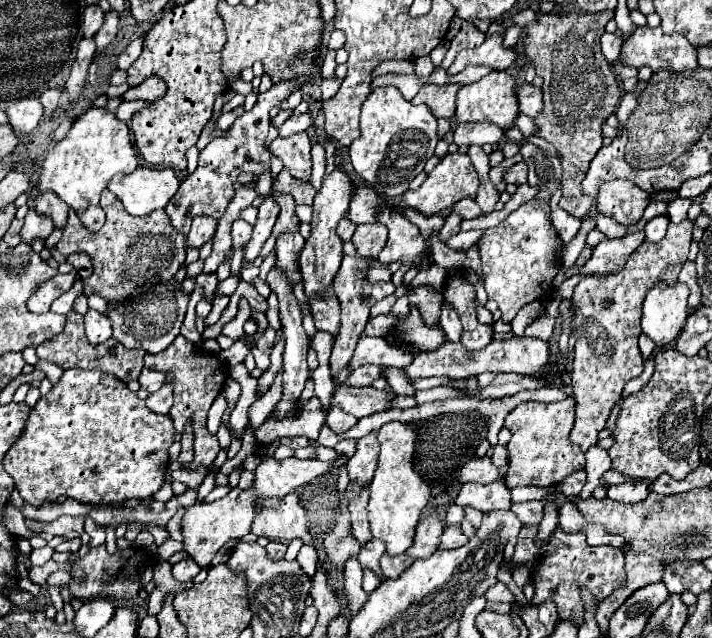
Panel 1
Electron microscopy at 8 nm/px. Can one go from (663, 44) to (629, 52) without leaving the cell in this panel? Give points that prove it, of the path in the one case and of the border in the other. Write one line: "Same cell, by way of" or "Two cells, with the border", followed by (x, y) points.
Same cell, by way of (644, 45)

